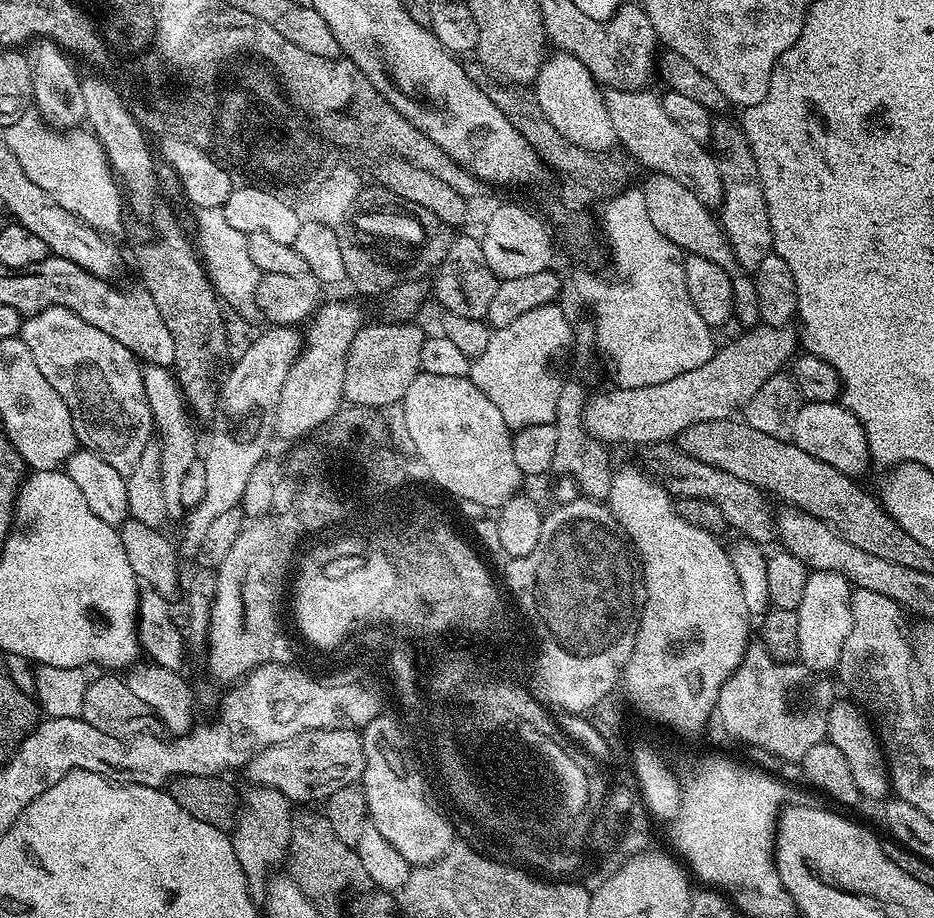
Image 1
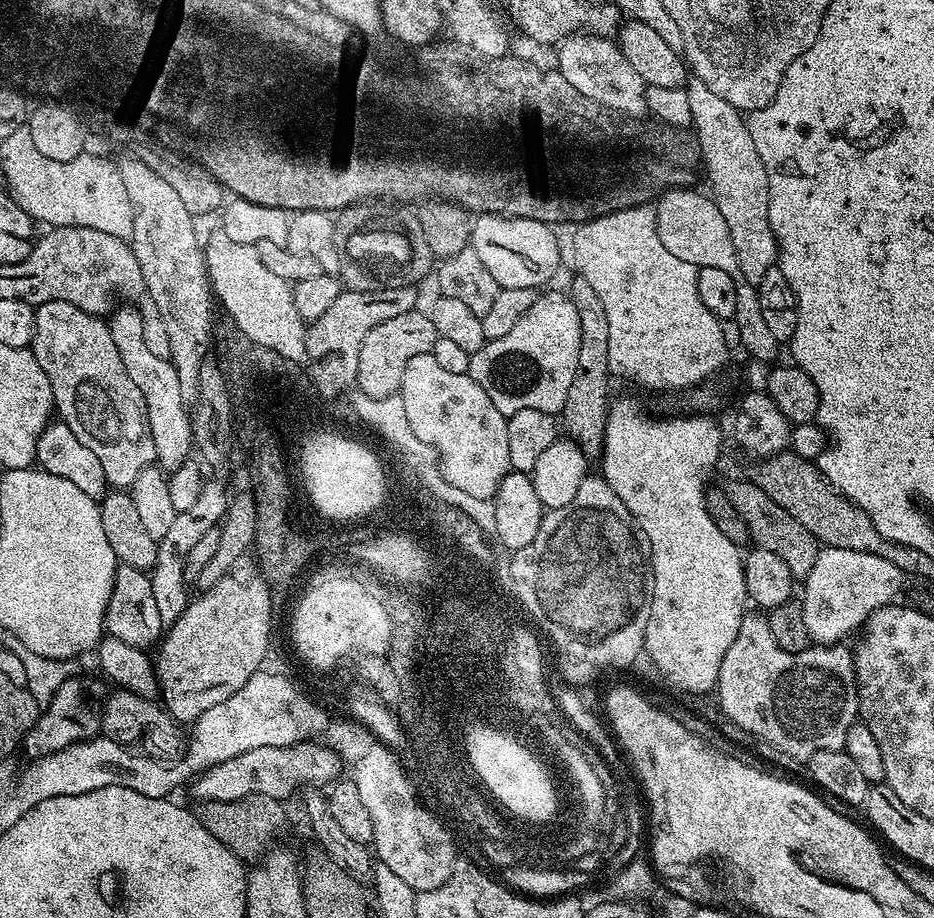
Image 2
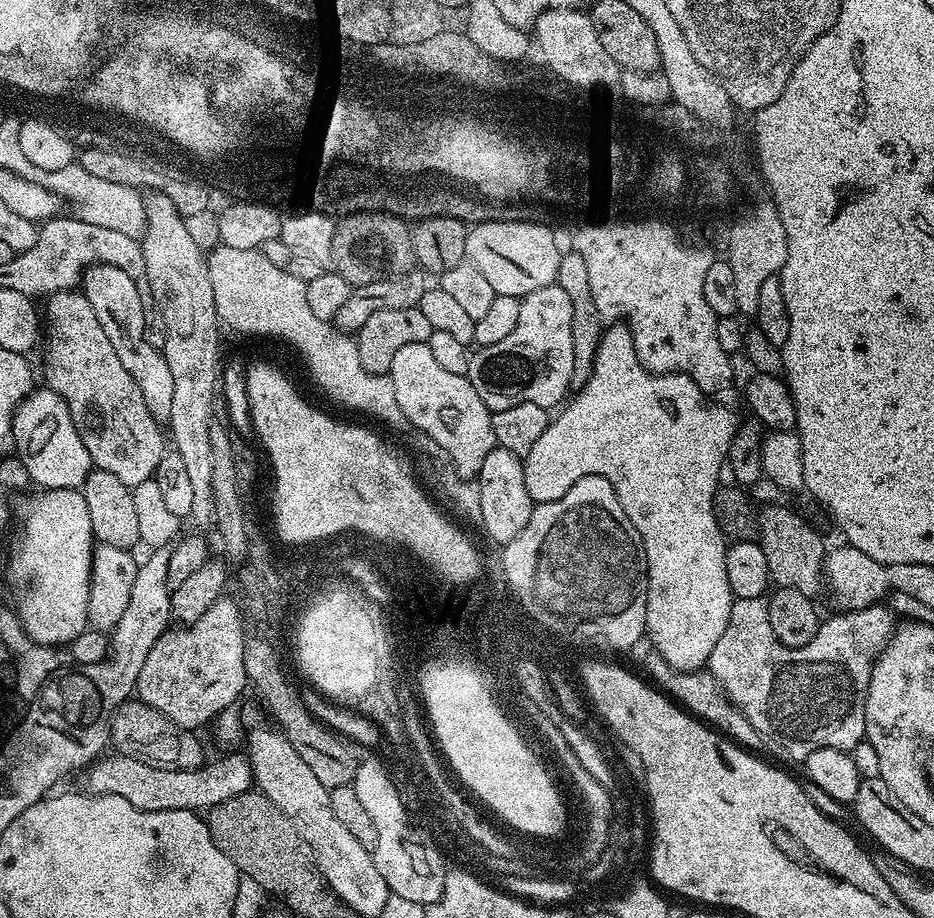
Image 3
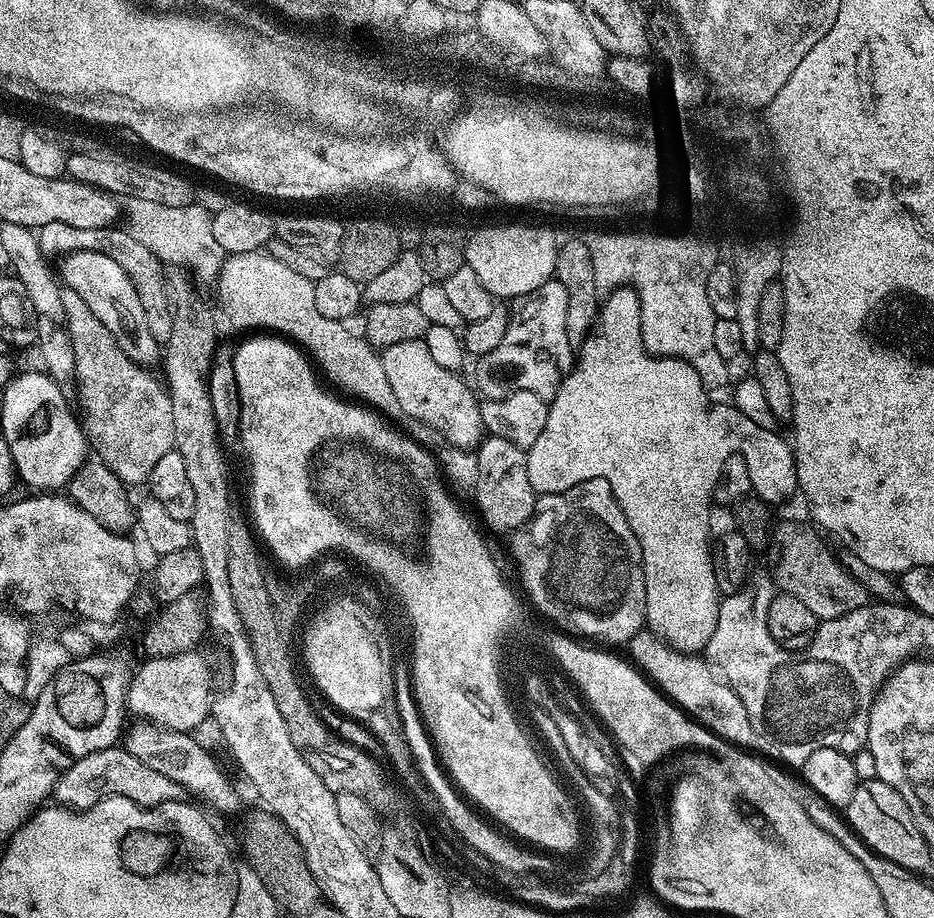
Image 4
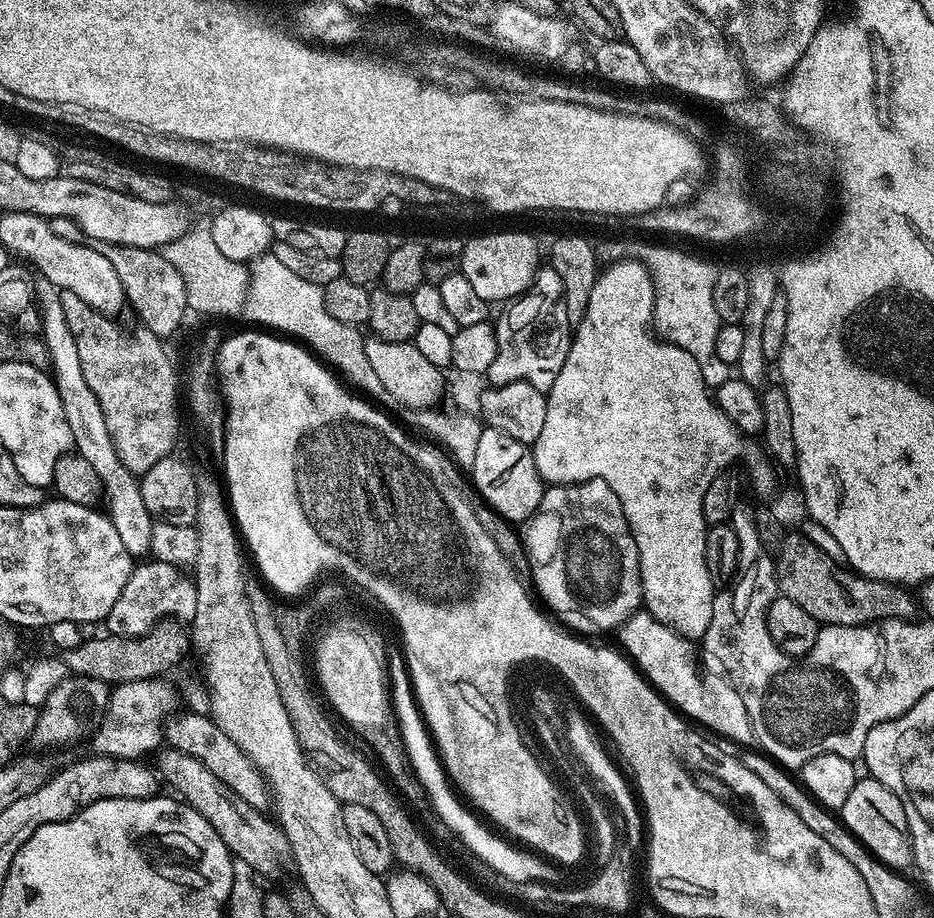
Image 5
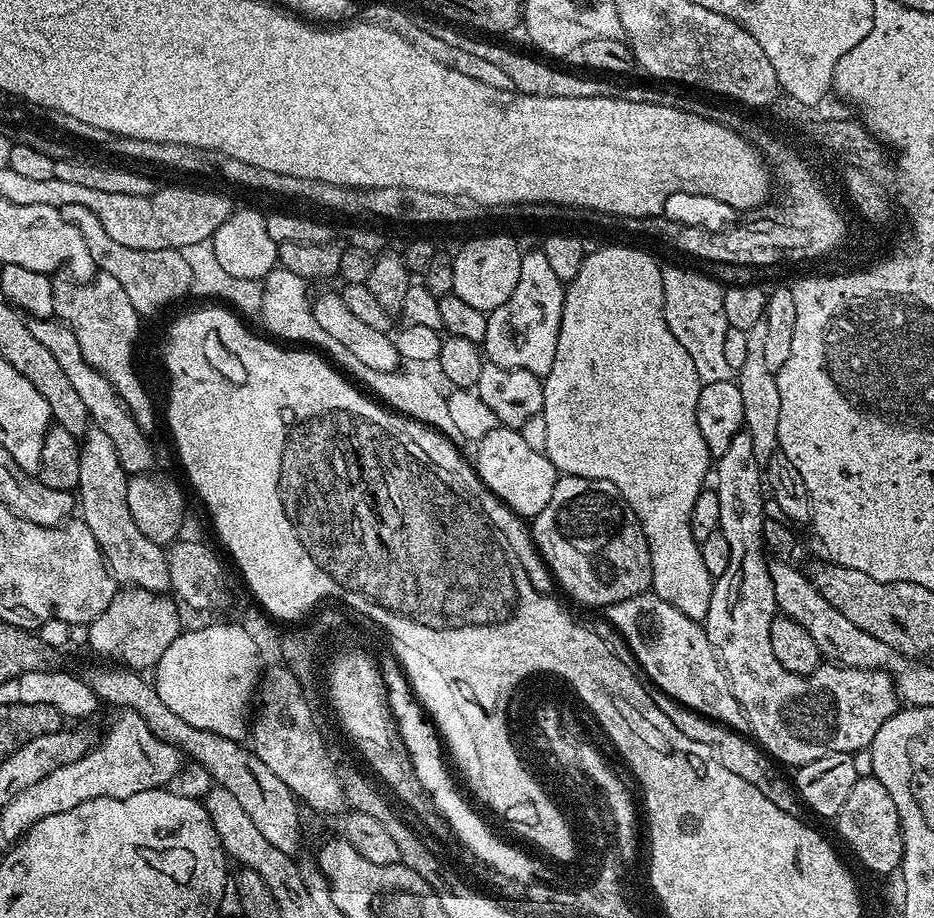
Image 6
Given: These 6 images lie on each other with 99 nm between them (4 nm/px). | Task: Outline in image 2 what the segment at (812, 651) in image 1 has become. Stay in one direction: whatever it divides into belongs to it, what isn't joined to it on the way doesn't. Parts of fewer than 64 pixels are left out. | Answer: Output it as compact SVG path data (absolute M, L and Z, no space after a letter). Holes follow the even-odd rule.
M821 547L817 551L814 566L805 576L802 584L803 617L806 630L812 641L818 646L839 643L852 630L863 625L874 609L893 603L899 596L906 581L903 570L894 565L890 559L876 553L838 547Z

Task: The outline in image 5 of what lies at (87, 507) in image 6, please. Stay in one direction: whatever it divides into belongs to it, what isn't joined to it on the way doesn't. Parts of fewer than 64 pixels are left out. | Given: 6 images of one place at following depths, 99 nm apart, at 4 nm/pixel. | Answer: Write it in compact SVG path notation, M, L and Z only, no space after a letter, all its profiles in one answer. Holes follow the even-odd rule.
M37 279L36 297L42 318L40 332L48 351L50 374L54 379L58 398L62 402L66 422L70 422L70 434L75 451L82 458L86 458L86 462L90 462L90 470L94 470L100 483L102 504L104 500L103 507L106 509L108 520L114 526L114 530L118 530L118 538L122 538L122 546L129 555L133 558L144 558L149 555L152 546L154 518L146 510L146 504L142 502L137 473L126 470L122 458L118 458L118 450L110 438L102 406L98 398L94 398L94 390L90 390L86 377L82 374L82 362L78 362L78 346L74 343L74 334L70 334L70 326L66 326L60 294L61 289L53 286L49 280Z

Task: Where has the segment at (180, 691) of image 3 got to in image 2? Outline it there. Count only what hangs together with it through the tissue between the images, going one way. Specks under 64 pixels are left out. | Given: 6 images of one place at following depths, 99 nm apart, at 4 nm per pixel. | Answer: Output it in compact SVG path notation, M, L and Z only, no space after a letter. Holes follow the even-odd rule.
M219 580L212 588L203 589L199 593L200 597L197 600L195 597L188 609L178 619L171 621L159 641L160 657L155 657L154 665L159 680L158 692L161 697L164 695L163 707L173 720L184 726L191 725L199 716L206 714L206 710L218 706L218 702L226 702L230 694L246 686L245 676L256 666L264 652L268 624L267 590L266 584L235 586L231 582Z

